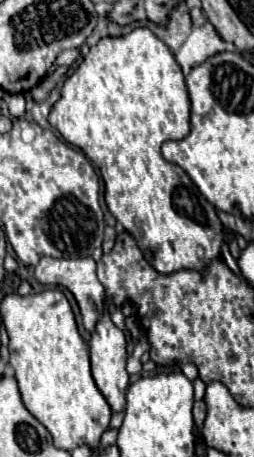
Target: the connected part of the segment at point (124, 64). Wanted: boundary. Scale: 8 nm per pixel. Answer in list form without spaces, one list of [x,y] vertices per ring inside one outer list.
[[[136,27],[132,29],[128,35],[122,35],[122,37],[104,37],[100,39],[94,47],[90,47],[90,51],[82,57],[80,65],[66,77],[66,81],[62,83],[62,89],[60,89],[60,99],[54,103],[50,115],[48,115],[48,121],[54,129],[58,129],[58,133],[66,139],[66,143],[78,147],[84,151],[84,155],[100,169],[102,173],[102,179],[104,179],[104,185],[106,185],[106,191],[104,191],[104,197],[106,197],[106,203],[108,203],[108,209],[112,211],[112,215],[118,219],[118,223],[128,229],[138,245],[142,247],[142,251],[146,253],[148,261],[152,263],[152,267],[158,271],[158,273],[174,273],[174,271],[180,271],[180,269],[202,269],[206,267],[212,259],[220,257],[220,247],[226,239],[232,239],[232,235],[224,233],[224,225],[220,223],[218,215],[216,215],[216,209],[204,199],[204,195],[198,191],[198,187],[192,183],[192,179],[186,175],[184,169],[180,169],[178,165],[174,163],[168,163],[162,153],[160,153],[160,147],[164,141],[168,139],[184,139],[188,133],[190,133],[190,99],[188,99],[188,91],[186,91],[186,83],[184,83],[184,75],[182,75],[182,69],[180,65],[176,63],[174,59],[174,53],[166,47],[166,43],[162,43],[148,27]]]

